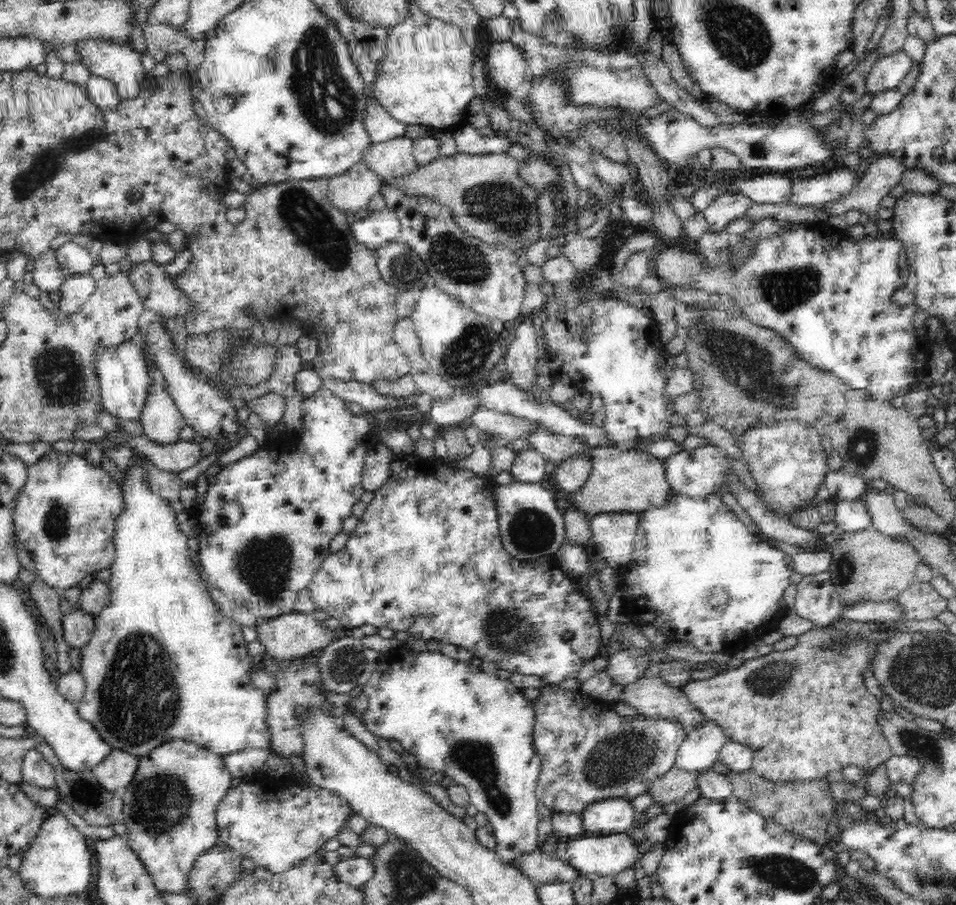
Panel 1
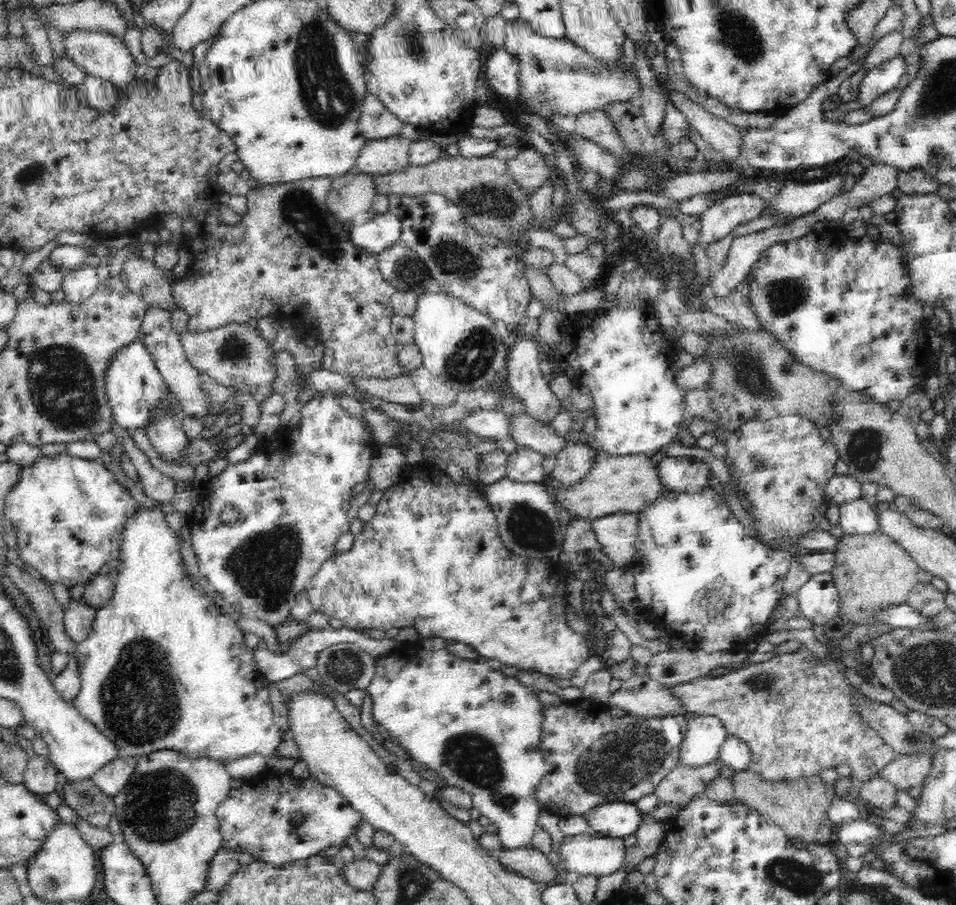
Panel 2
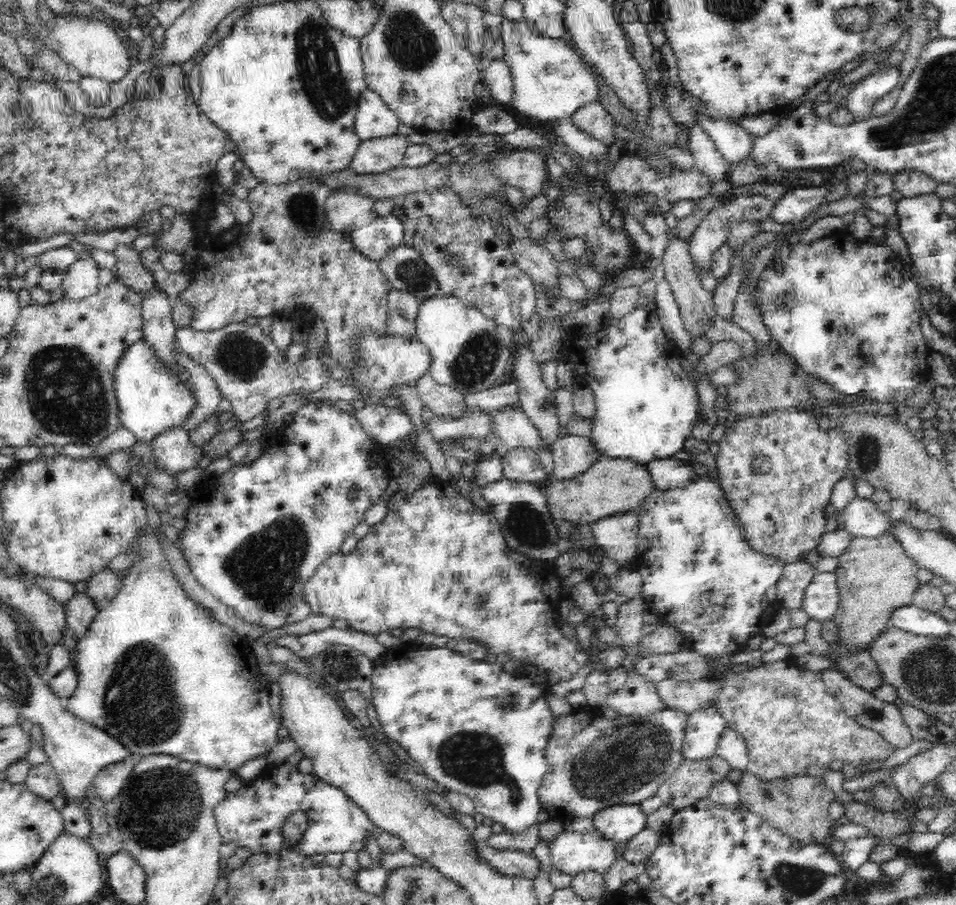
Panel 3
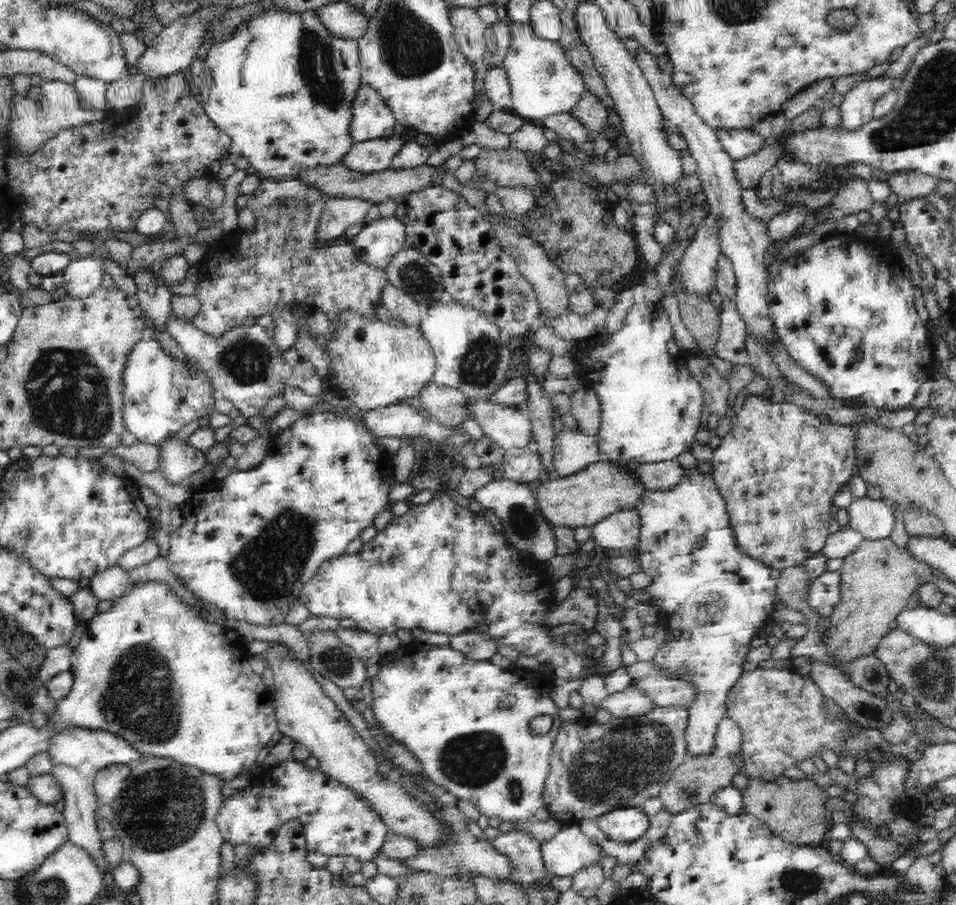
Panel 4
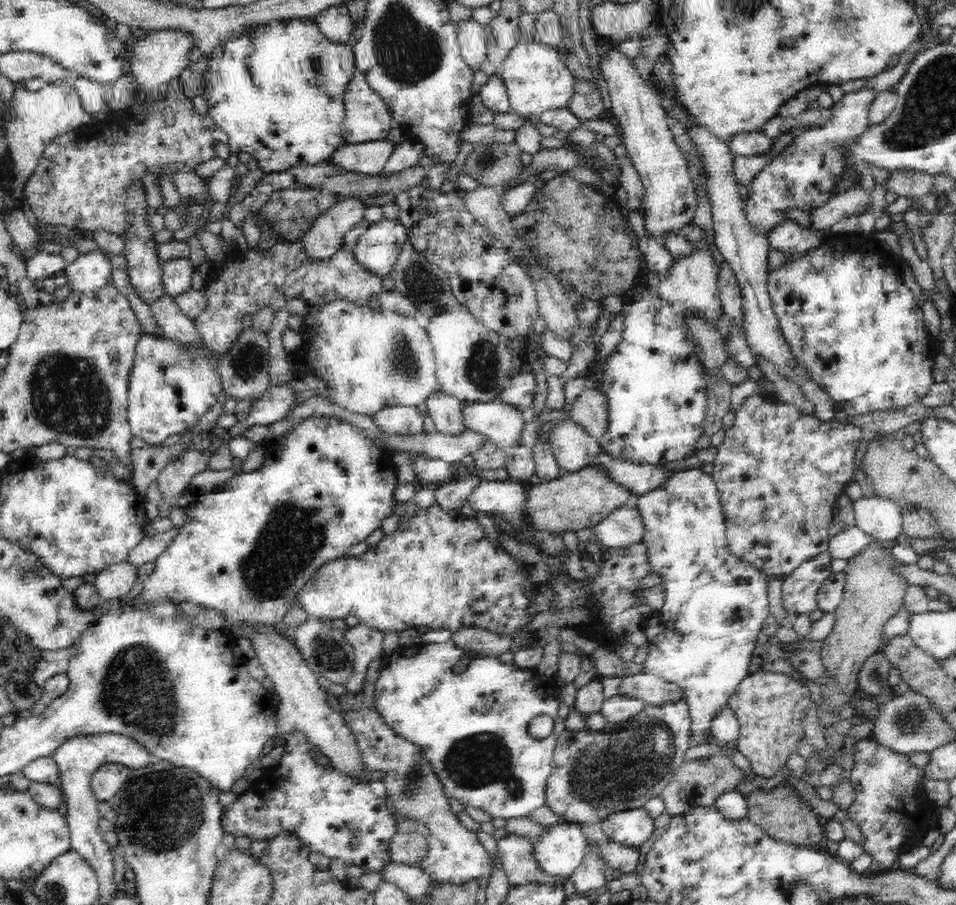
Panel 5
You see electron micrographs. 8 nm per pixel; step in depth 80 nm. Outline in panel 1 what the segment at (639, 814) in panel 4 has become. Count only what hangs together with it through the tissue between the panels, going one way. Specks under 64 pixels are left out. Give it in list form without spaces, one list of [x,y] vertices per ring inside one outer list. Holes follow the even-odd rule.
[[[608,799],[592,803],[580,813],[584,834],[612,835],[624,834],[635,821],[637,811],[632,803],[623,799]]]

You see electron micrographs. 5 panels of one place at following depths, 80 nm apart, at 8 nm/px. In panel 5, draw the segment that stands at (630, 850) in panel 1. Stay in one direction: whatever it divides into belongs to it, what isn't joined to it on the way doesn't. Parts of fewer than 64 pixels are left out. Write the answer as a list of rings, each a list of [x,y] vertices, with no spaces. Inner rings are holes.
[[[562,823],[545,830],[534,842],[538,867],[552,876],[570,877],[584,862],[588,838],[578,823]]]

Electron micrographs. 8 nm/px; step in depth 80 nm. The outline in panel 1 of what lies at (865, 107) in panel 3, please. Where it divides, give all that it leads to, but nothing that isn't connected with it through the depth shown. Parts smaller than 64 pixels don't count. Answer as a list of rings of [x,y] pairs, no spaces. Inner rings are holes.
[[[902,50],[880,57],[866,78],[866,93],[875,94],[896,89],[912,67],[912,58]]]

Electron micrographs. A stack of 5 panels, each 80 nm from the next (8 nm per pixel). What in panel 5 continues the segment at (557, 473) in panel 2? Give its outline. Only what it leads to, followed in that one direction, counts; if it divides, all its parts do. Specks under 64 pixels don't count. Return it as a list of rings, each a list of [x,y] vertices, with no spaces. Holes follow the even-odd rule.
[[[572,420],[560,422],[552,428],[549,444],[564,474],[592,465],[601,450],[599,439]]]

